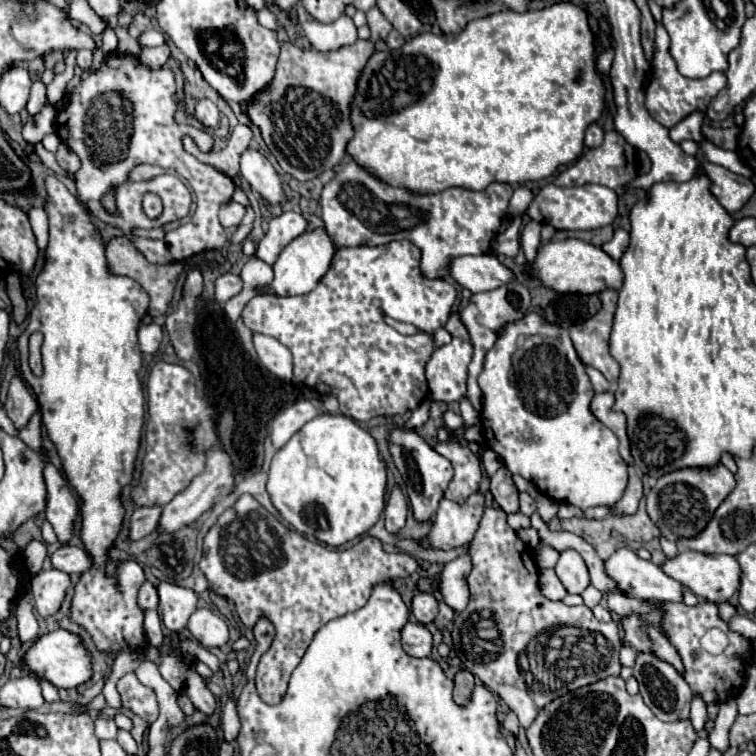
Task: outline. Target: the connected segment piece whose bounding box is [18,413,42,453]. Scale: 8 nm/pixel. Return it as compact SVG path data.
M36 413L36 415L30 419L28 427L26 427L24 431L20 431L20 433L18 433L18 435L20 435L20 439L22 439L28 447L32 447L32 451L36 451L36 453L40 453L40 451L42 451L40 429L42 429L42 423L40 423L40 413Z

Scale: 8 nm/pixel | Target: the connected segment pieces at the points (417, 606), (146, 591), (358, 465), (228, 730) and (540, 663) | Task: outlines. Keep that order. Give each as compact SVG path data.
M416 593L412 599L412 613L418 623L432 623L438 615L438 601L432 593Z
M144 583L138 591L138 605L142 611L148 611L148 609L156 609L158 607L158 593L156 593L156 587L152 583Z
M324 413L308 421L282 449L278 449L268 471L266 487L274 507L298 533L316 537L330 547L340 547L366 533L380 519L386 503L386 483L386 467L380 459L376 439L350 417Z
M229 699L222 710L221 731L225 741L231 742L238 736L240 730L240 720L236 709L236 704Z
M500 507L484 509L468 555L472 559L470 603L454 617L454 649L464 667L498 693L510 711L524 711L524 703L542 709L560 695L620 673L618 625L600 623L586 605L568 607L546 599L538 589L532 551L508 527Z

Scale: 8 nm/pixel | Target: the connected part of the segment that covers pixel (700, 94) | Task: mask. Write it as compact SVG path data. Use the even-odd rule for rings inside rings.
M662 25L656 27L656 55L654 55L654 67L652 67L652 81L646 91L646 109L648 113L666 129L674 127L680 119L686 115L706 109L710 99L716 97L718 91L726 87L726 75L724 73L712 73L706 79L688 79L678 73L674 59L668 53L668 33Z

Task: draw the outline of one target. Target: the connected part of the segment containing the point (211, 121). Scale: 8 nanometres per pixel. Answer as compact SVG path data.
M200 99L196 103L196 111L194 111L194 117L210 131L218 129L220 127L220 111L216 107L216 103L212 103L210 99Z

